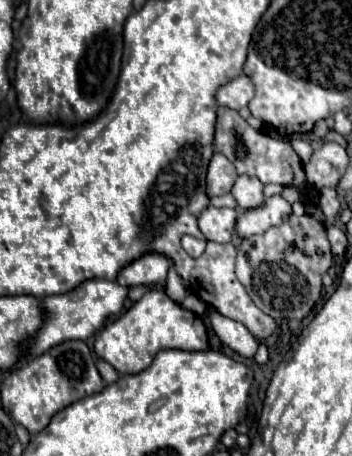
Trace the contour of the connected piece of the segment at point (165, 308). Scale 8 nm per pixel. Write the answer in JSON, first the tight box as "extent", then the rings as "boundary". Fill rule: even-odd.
{"extent":[95,290,207,374],"boundary":[[[151,290],[141,300],[137,300],[125,314],[109,322],[95,340],[95,352],[99,358],[107,360],[119,374],[137,374],[147,368],[153,356],[163,348],[179,350],[207,350],[207,328],[203,320],[173,302],[163,290]]]}

